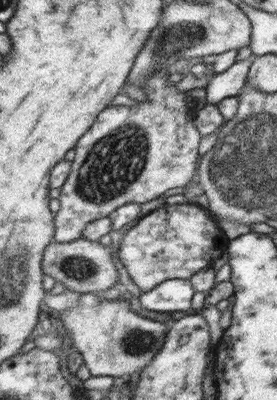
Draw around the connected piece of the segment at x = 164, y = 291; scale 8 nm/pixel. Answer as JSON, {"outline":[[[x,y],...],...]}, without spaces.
{"outline":[[[169,279],[159,283],[153,290],[143,292],[139,297],[140,306],[149,311],[165,313],[189,309],[192,290],[188,279]]]}

